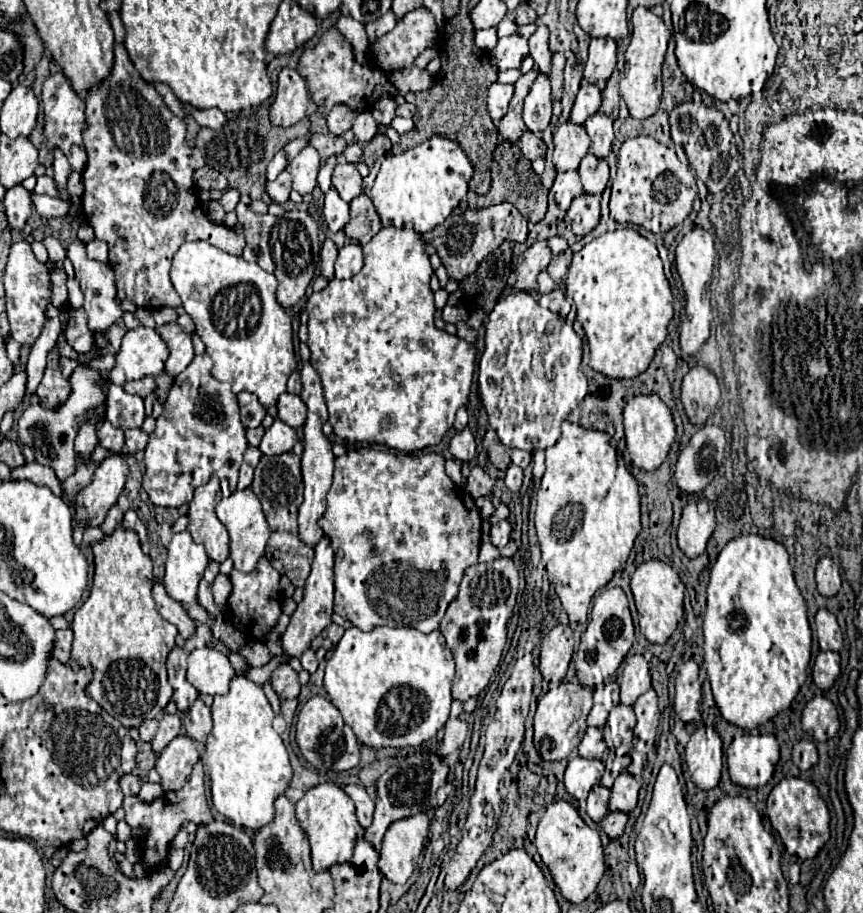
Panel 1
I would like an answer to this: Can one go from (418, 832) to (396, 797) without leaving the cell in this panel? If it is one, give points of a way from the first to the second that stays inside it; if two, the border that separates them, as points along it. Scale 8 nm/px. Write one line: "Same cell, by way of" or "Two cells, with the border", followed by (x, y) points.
Two cells, with the border (379, 850), (381, 849), (386, 831), (388, 831), (392, 823), (406, 819), (406, 817), (418, 816), (418, 813), (427, 813), (429, 818), (432, 819)

